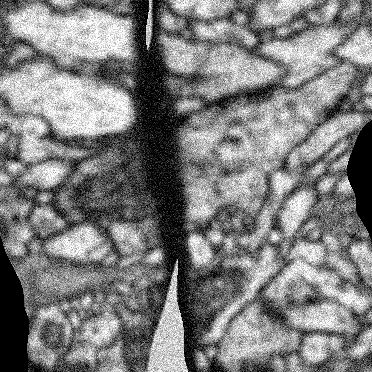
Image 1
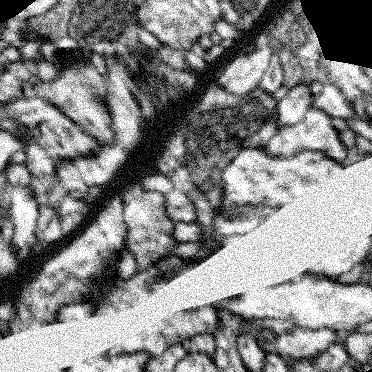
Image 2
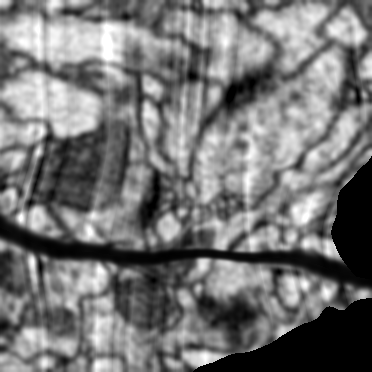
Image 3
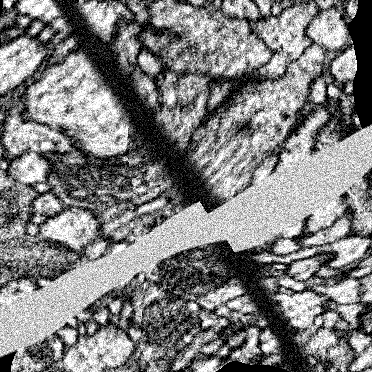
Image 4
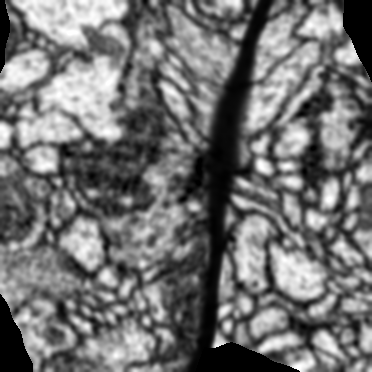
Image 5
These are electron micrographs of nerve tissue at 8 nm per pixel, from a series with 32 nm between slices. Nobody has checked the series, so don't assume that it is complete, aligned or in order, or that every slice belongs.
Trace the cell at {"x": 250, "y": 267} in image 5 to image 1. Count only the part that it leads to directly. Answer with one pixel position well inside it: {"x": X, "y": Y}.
{"x": 301, "y": 303}

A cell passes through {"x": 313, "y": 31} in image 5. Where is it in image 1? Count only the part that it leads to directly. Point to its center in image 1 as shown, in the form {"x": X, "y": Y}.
{"x": 361, "y": 48}

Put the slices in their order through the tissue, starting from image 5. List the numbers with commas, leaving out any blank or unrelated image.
5, 4, 2, 3, 1

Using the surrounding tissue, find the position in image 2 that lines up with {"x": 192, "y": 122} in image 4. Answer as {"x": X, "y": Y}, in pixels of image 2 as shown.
{"x": 136, "y": 234}

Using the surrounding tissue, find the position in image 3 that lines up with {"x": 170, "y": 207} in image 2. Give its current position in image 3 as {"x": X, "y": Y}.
{"x": 156, "y": 128}

